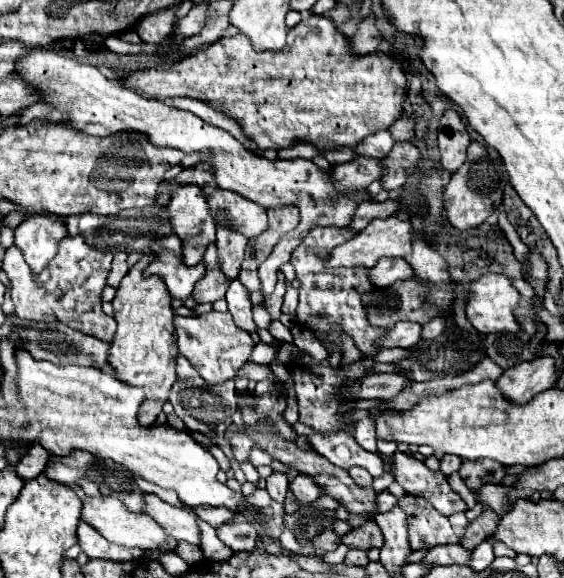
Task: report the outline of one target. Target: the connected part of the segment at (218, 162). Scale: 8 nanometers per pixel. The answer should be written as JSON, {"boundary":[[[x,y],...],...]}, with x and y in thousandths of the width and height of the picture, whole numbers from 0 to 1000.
{"boundary":[[[51,87],[30,104],[30,128],[55,156],[69,163],[73,176],[101,187],[112,197],[112,208],[144,228],[158,228],[172,239],[186,239],[207,228],[243,228],[261,235],[261,242],[282,256],[314,256],[324,263],[349,260],[360,266],[356,280],[374,284],[385,325],[413,329],[456,349],[470,363],[491,356],[527,356],[534,363],[534,384],[516,401],[520,412],[537,412],[559,391],[615,391],[626,381],[633,353],[658,346],[651,332],[633,332],[594,346],[583,298],[566,294],[551,277],[523,273],[480,280],[438,260],[399,225],[360,211],[339,194],[296,183],[282,173],[261,173],[236,156],[215,152],[190,138],[168,114],[147,111],[137,100],[98,90]]]}

